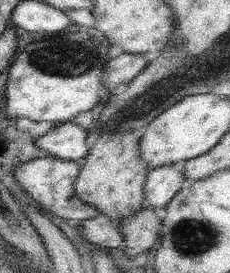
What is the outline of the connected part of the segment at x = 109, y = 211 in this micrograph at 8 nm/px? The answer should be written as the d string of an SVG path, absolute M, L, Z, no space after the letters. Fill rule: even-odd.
M121 130L117 132L103 131L95 143L87 149L85 157L83 157L83 165L79 167L79 173L73 181L73 192L75 196L83 203L91 204L97 213L103 214L113 222L113 226L117 226L119 220L139 212L144 205L143 201L143 183L145 175L149 169L147 164L139 158L139 133L133 134L131 130Z

